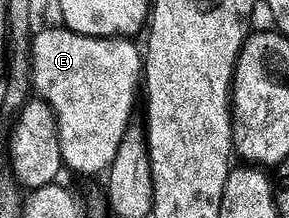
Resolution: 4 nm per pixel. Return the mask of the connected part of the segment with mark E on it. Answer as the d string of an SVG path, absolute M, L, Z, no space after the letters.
M56 25L52 31L45 31L39 29L35 31L30 47L30 60L31 60L31 77L32 85L34 87L34 94L42 99L44 103L51 106L51 112L55 114L55 124L59 130L59 144L61 145L61 157L63 158L64 168L68 172L76 171L79 175L99 175L111 170L113 161L117 157L117 149L121 149L121 141L124 134L127 132L129 124L132 122L131 109L135 105L135 93L137 87L141 85L141 80L145 75L145 59L139 51L134 47L132 40L127 37L120 37L117 39L94 39L88 35L78 35L75 31L69 31L62 25Z

